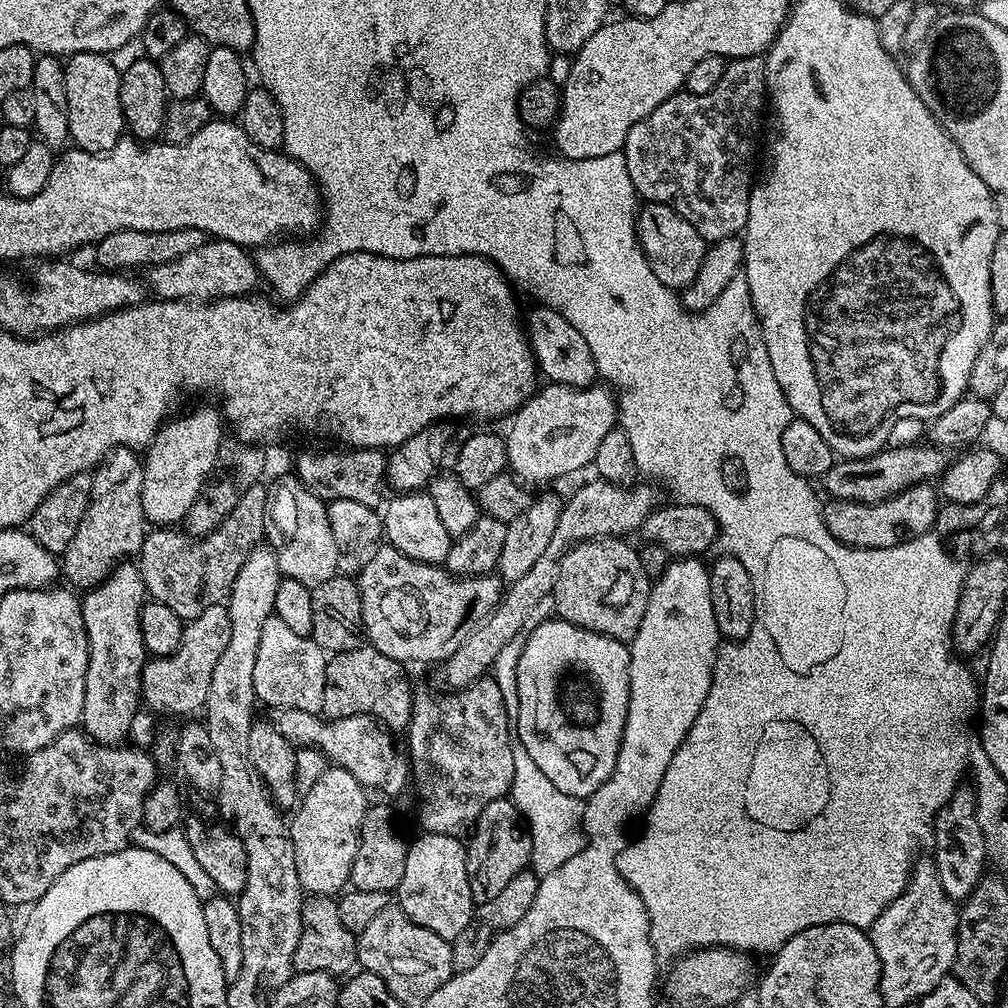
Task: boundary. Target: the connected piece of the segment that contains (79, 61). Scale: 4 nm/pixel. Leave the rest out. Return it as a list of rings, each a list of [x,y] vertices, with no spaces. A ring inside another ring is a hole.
[[[75,52],[67,57],[64,64],[64,81],[66,82],[66,106],[70,114],[68,135],[75,147],[84,152],[109,152],[125,135],[126,125],[122,114],[120,101],[120,73],[119,67],[111,64],[109,57],[103,52]]]

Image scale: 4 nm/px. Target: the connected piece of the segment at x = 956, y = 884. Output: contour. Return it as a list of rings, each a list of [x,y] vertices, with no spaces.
[[[961,786],[957,788],[947,800],[946,806],[935,816],[932,827],[933,842],[932,861],[939,882],[951,900],[963,902],[976,889],[979,880],[983,879],[986,872],[984,869],[985,860],[988,859],[985,835],[982,834],[982,828],[977,820],[976,794],[973,787]]]

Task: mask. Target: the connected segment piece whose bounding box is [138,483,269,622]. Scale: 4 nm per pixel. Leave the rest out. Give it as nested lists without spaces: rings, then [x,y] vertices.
[[[263,483],[258,484],[249,484],[247,487],[243,489],[240,493],[240,497],[238,498],[238,502],[234,506],[234,510],[230,510],[230,514],[226,518],[226,522],[222,522],[218,525],[218,527],[209,534],[209,536],[205,536],[203,538],[189,538],[183,531],[177,530],[172,526],[156,526],[151,529],[147,533],[146,540],[150,545],[156,544],[153,548],[145,547],[143,549],[144,557],[141,560],[138,560],[138,567],[140,572],[144,575],[144,590],[145,593],[155,603],[161,604],[162,606],[170,606],[170,610],[174,610],[174,614],[178,614],[180,619],[187,622],[189,620],[193,620],[194,618],[198,618],[198,614],[202,614],[202,610],[210,610],[210,606],[214,606],[215,604],[224,604],[228,599],[228,595],[230,594],[230,590],[234,586],[234,578],[238,578],[238,570],[242,570],[242,562],[246,562],[246,558],[250,558],[250,554],[253,550],[258,547],[258,545],[265,539],[266,536],[266,521],[268,519],[268,493],[269,489],[265,487]]]

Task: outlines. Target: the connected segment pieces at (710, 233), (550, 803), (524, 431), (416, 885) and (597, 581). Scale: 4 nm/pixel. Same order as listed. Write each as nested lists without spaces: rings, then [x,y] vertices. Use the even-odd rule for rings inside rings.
[[[763,55],[759,56],[737,56],[729,59],[724,65],[724,73],[718,81],[718,86],[710,90],[710,94],[690,94],[686,91],[679,91],[676,95],[666,98],[662,106],[655,108],[653,112],[642,122],[630,126],[630,134],[626,134],[624,139],[623,153],[626,158],[626,170],[630,170],[630,182],[634,182],[637,197],[654,204],[665,204],[676,211],[679,216],[686,218],[698,234],[706,242],[725,240],[731,236],[743,233],[746,222],[748,221],[748,211],[750,210],[750,194],[753,190],[754,179],[752,180],[752,163],[756,160],[756,135],[760,132],[760,111],[766,108],[766,77],[764,75]]]
[[[513,743],[514,754],[514,782],[510,799],[516,805],[524,823],[528,826],[528,833],[532,839],[532,858],[530,861],[531,871],[537,876],[550,874],[550,870],[558,870],[562,862],[574,858],[585,846],[584,834],[584,809],[585,805],[575,796],[562,794],[542,770],[538,770],[534,758],[526,751],[526,746]]]
[[[551,382],[545,385],[511,413],[512,425],[504,436],[507,471],[528,486],[580,472],[587,464],[589,467],[602,438],[618,424],[618,400],[607,387],[571,388]]]
[[[424,832],[409,843],[406,854],[406,870],[402,870],[402,882],[394,893],[398,907],[418,926],[434,930],[438,938],[453,941],[470,926],[474,905],[470,894],[470,878],[466,874],[468,849],[459,836]]]
[[[615,536],[587,540],[574,545],[560,560],[560,569],[556,575],[556,585],[552,597],[556,603],[555,615],[574,626],[582,626],[591,632],[606,634],[615,640],[630,642],[642,626],[642,614],[646,614],[650,577],[642,570],[639,551],[627,544],[628,540]]]

